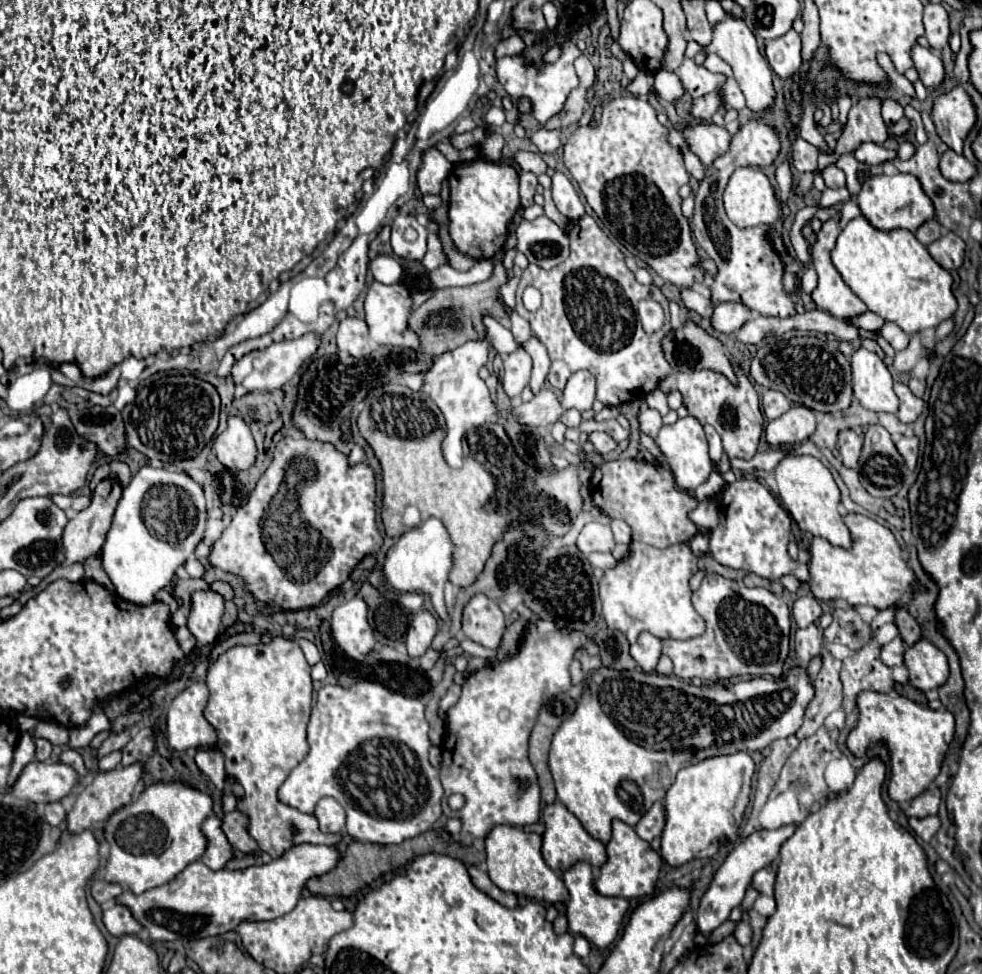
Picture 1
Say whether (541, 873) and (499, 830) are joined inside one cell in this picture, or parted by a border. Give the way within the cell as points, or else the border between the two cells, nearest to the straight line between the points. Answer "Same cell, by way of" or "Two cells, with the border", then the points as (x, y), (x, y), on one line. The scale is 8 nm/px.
Same cell, by way of (538, 859)

